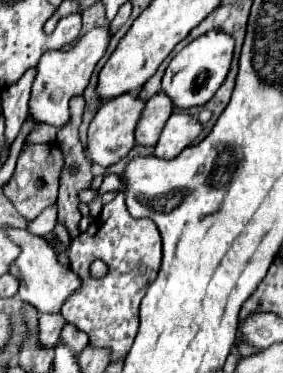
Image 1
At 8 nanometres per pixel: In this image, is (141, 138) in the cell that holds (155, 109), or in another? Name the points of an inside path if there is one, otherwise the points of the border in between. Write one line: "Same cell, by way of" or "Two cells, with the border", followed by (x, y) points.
Same cell, by way of (150, 127)

